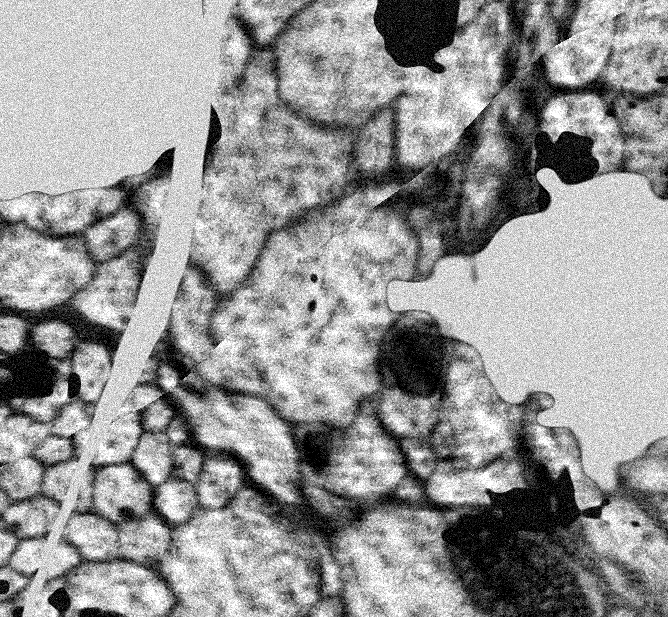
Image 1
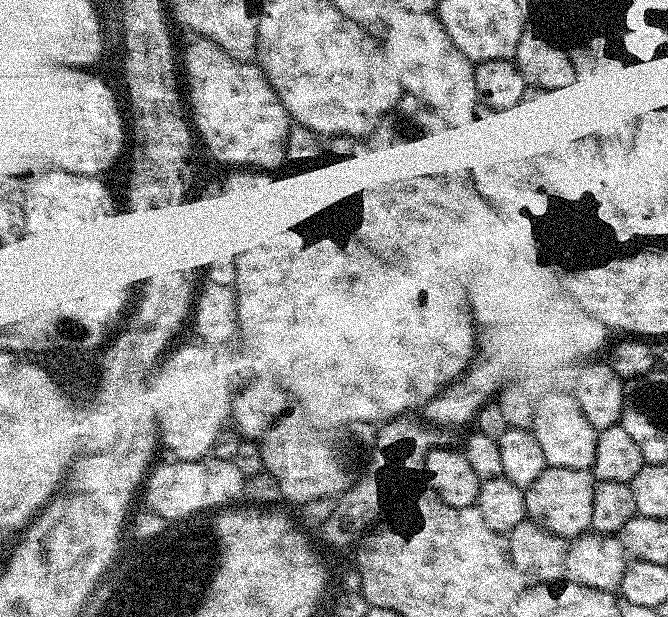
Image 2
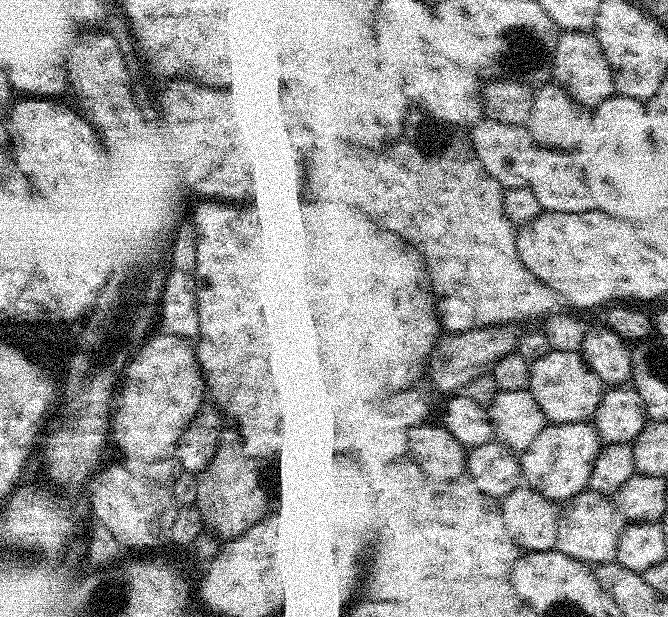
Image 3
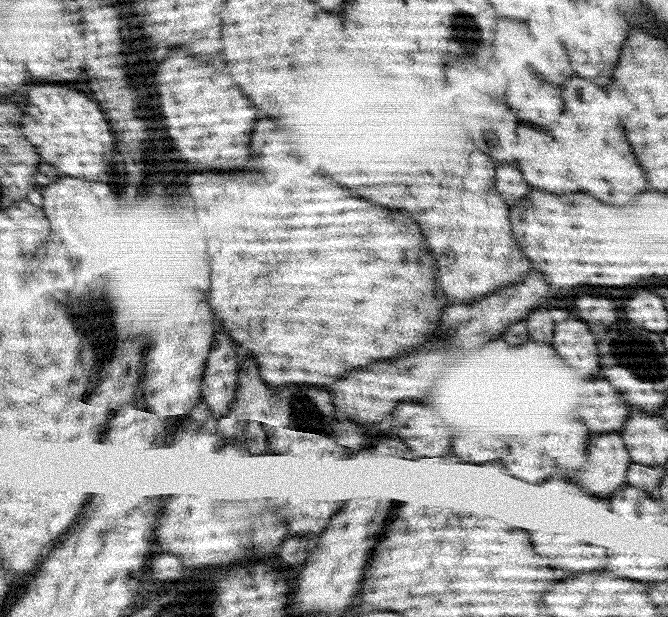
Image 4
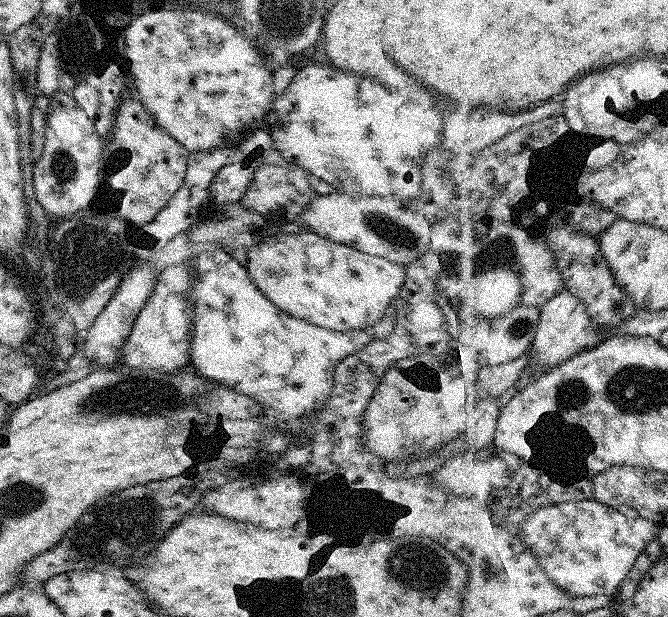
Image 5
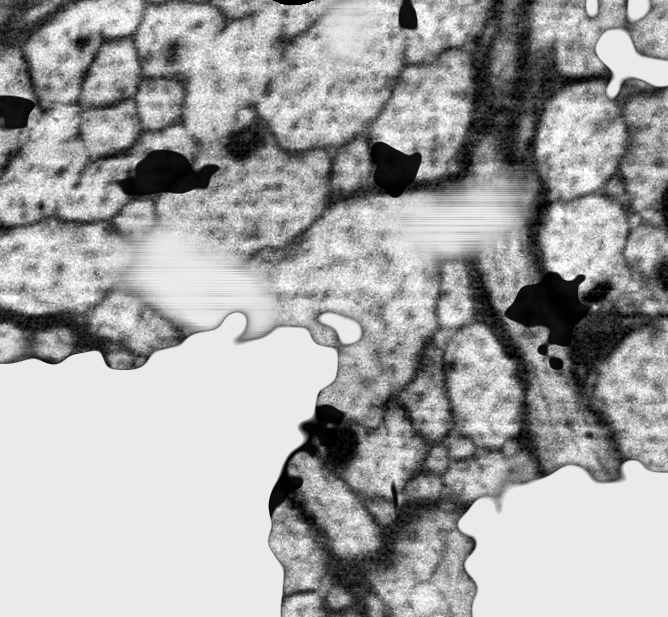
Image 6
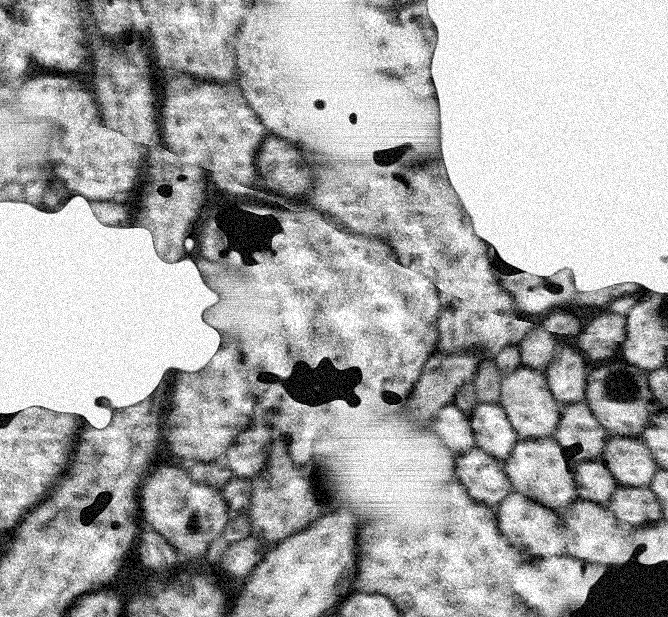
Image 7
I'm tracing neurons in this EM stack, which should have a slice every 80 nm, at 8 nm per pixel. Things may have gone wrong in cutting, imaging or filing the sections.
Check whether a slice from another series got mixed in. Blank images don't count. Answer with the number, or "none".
5

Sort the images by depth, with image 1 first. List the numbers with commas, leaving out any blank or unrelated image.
1, 2, 6, 4, 3, 7

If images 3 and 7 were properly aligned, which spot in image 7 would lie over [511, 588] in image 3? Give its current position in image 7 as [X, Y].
[517, 595]

